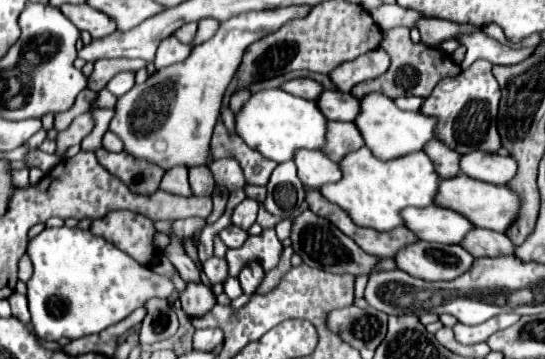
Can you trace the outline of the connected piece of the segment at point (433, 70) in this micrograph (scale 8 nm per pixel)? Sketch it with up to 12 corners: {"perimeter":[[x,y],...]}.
{"perimeter":[[405,26],[382,31],[390,55],[383,76],[353,86],[427,98],[439,80],[461,72],[449,54],[413,44]]}

